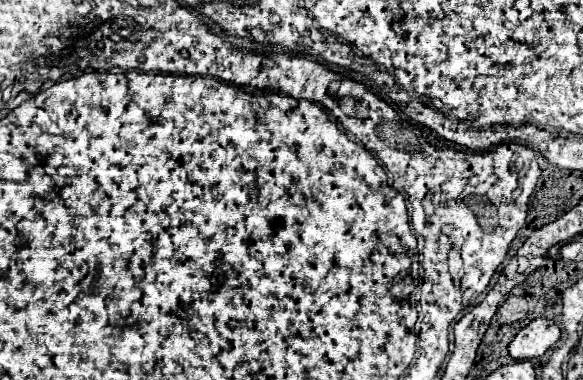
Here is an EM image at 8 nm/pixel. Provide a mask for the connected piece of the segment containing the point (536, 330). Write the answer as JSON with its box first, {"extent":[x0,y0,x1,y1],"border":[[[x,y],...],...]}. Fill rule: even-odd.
{"extent":[510,318,560,360],"border":[[[534,318],[528,326],[524,326],[516,338],[510,342],[510,356],[516,360],[532,360],[542,356],[548,348],[552,348],[560,340],[560,328],[548,318]]]}

